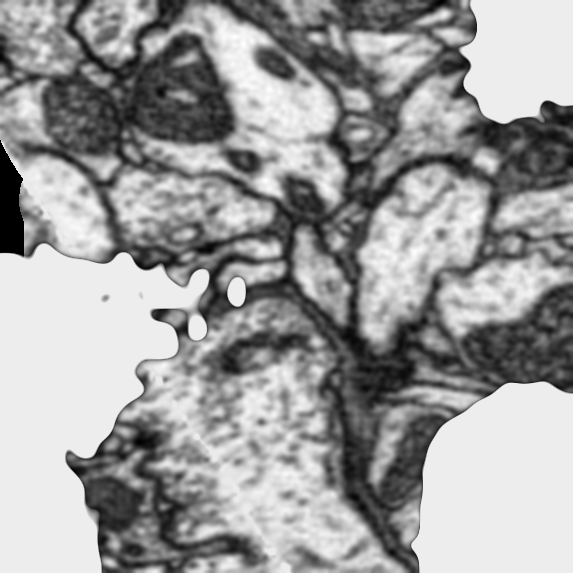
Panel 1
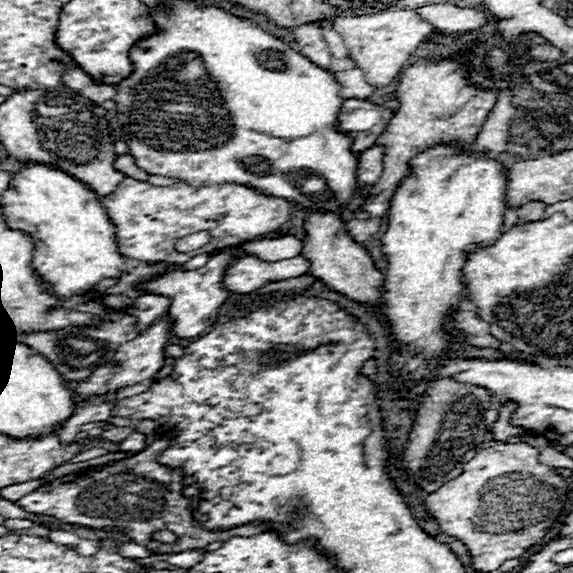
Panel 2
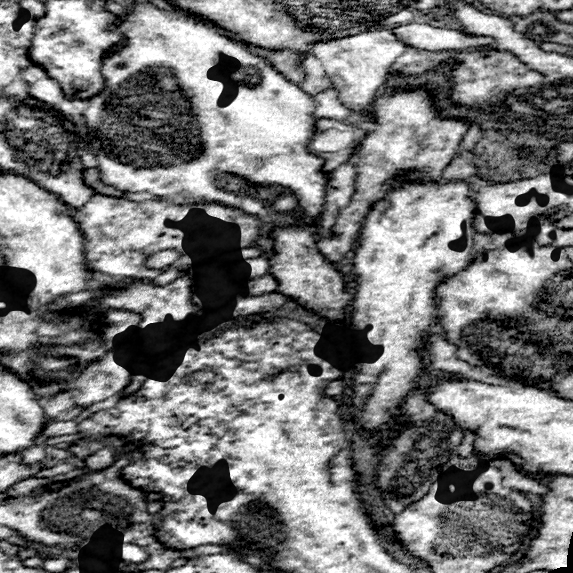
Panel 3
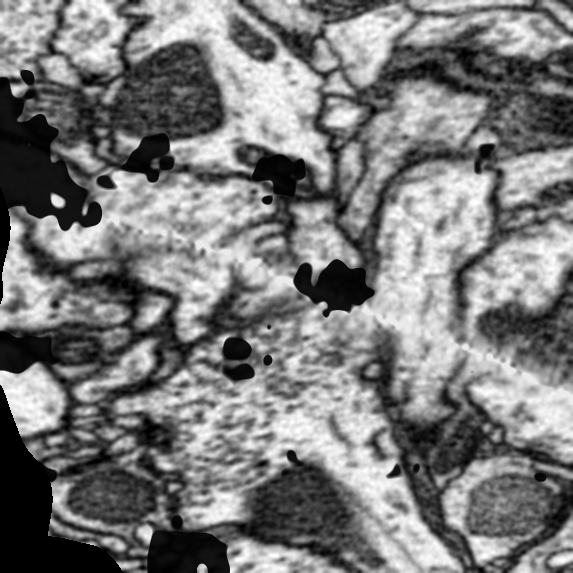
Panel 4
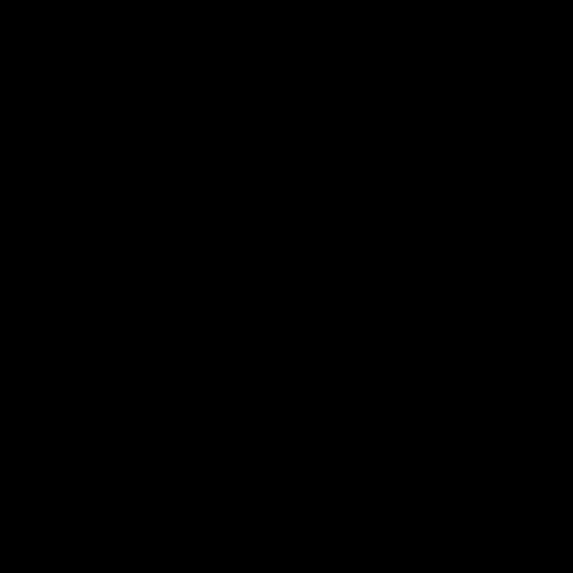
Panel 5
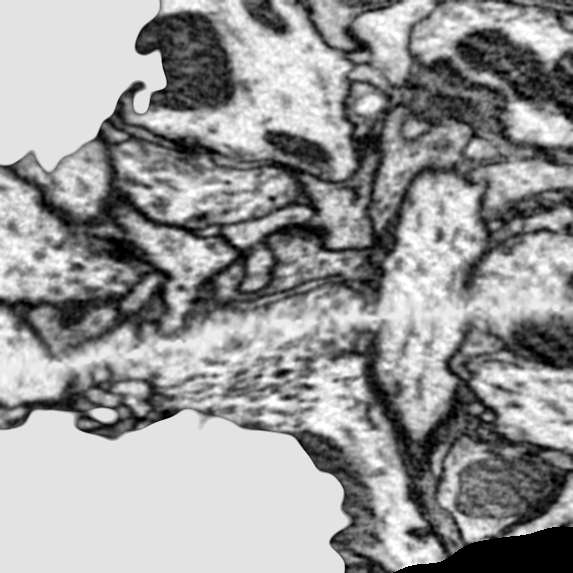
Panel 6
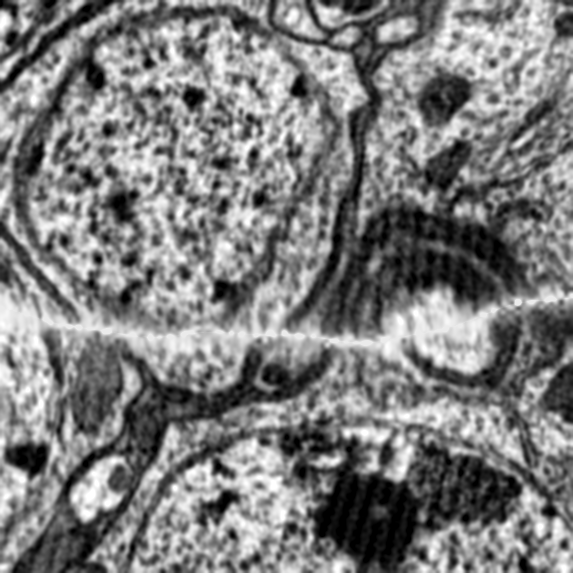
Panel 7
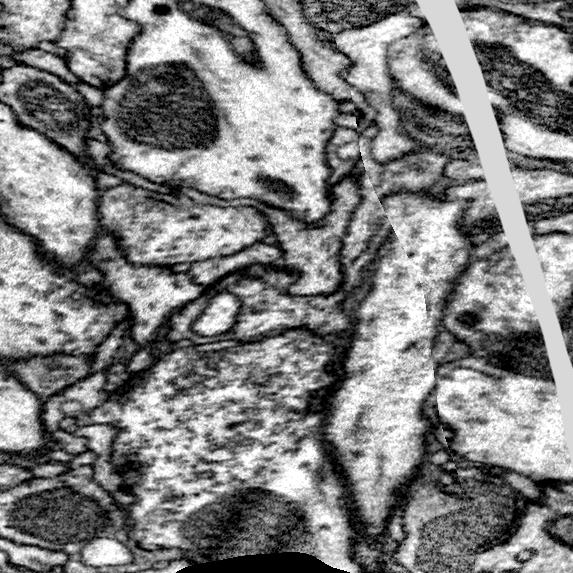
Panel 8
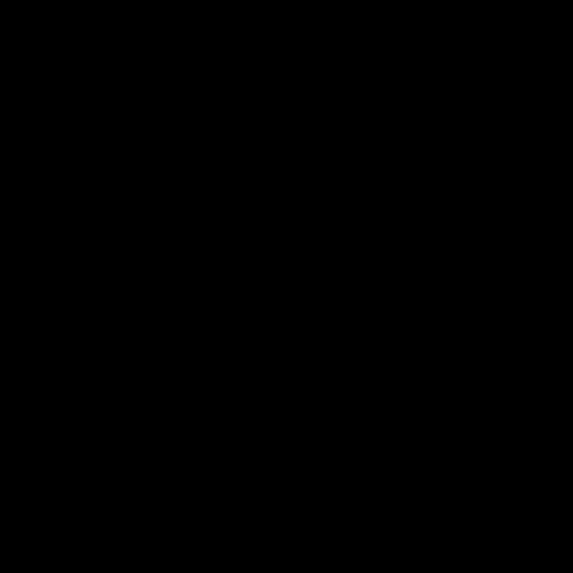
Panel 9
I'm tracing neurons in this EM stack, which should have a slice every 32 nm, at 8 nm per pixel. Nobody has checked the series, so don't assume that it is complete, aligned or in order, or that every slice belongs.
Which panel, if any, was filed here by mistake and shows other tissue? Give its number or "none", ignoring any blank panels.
7

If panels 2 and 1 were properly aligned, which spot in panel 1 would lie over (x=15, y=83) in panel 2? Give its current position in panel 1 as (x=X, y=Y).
(x=27, y=68)

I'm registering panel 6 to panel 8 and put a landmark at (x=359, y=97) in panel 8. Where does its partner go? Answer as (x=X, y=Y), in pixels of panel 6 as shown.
(x=382, y=81)

